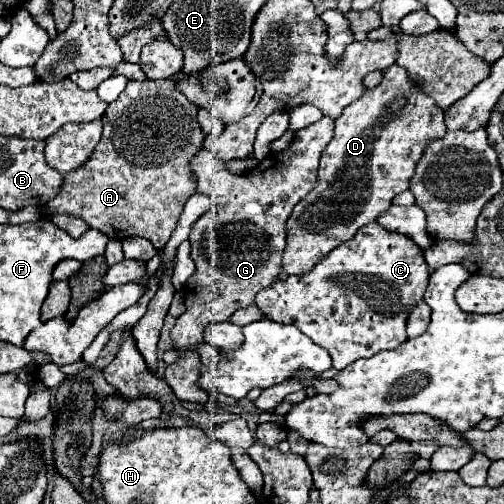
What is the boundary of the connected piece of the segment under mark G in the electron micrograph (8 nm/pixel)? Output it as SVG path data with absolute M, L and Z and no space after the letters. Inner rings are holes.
M323 117L321 121L297 131L287 149L279 153L269 153L257 167L247 173L233 175L225 169L225 163L215 159L207 149L201 149L193 159L193 171L197 175L197 191L205 193L213 201L213 209L201 215L191 229L191 259L195 261L195 273L187 279L181 289L185 301L185 313L177 317L175 327L171 329L173 345L185 349L189 345L199 345L203 341L205 325L219 323L229 319L237 309L253 305L259 289L269 287L277 281L281 269L281 257L285 249L285 221L289 219L293 207L315 187L319 157L327 143L333 137L333 119Z

